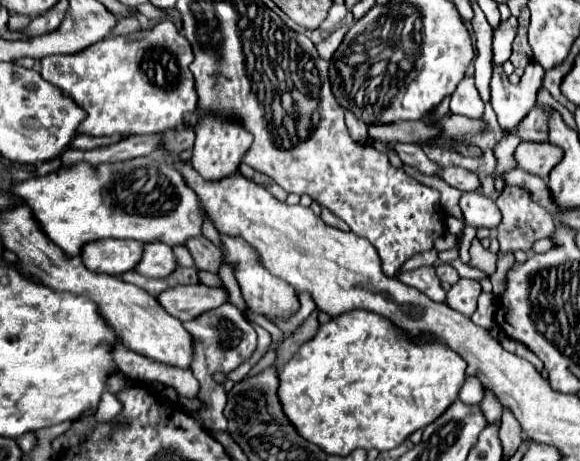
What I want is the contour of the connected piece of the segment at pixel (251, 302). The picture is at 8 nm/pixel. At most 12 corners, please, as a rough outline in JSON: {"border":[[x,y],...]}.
{"border":[[224,237],[250,311],[290,319],[296,291],[272,277],[246,241]]}

